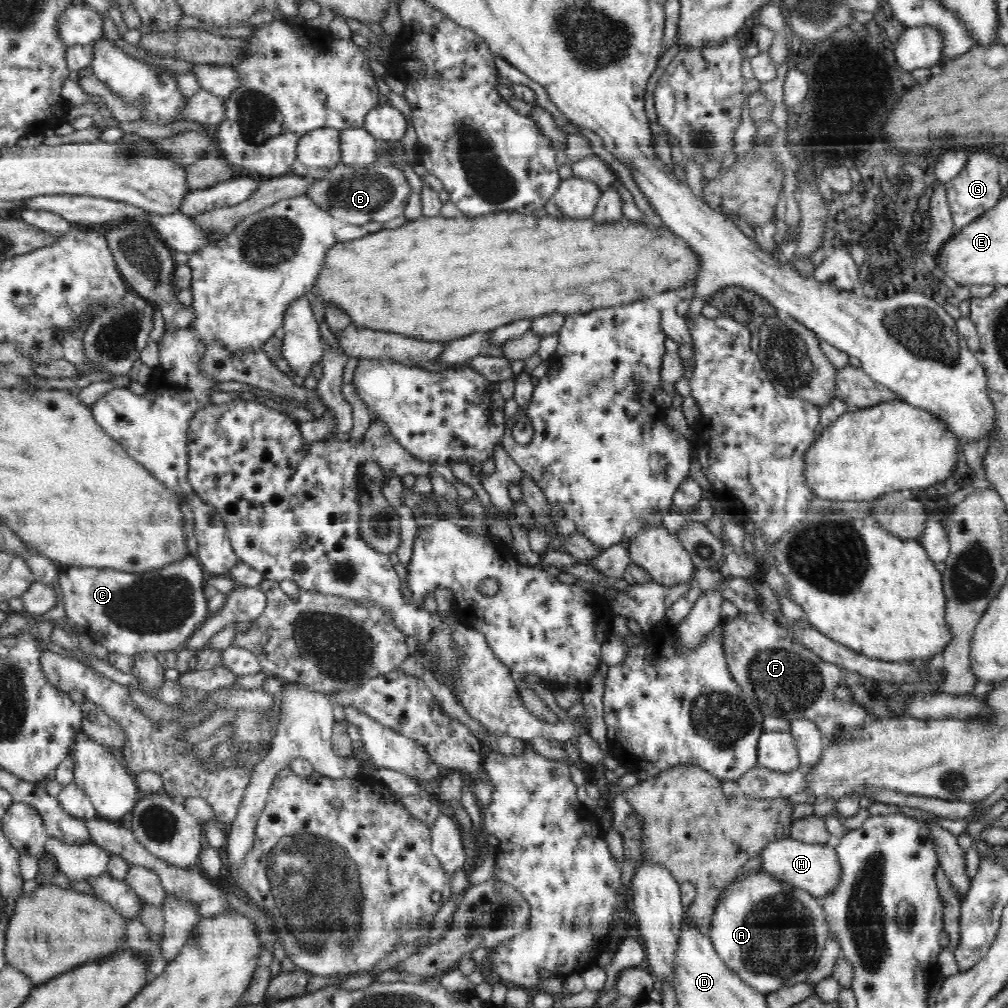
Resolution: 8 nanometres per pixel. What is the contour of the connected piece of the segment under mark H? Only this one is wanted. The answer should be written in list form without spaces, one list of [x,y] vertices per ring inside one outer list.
[[[789,836],[767,844],[761,852],[762,868],[766,874],[782,882],[809,892],[820,899],[831,893],[841,877],[841,868],[834,842],[827,844],[806,844]]]

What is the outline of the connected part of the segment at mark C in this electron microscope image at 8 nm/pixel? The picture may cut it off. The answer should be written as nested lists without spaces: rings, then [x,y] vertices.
[[[194,556],[142,573],[110,568],[65,566],[59,573],[64,608],[78,634],[86,634],[112,654],[179,651],[212,613],[204,595],[206,578]]]

